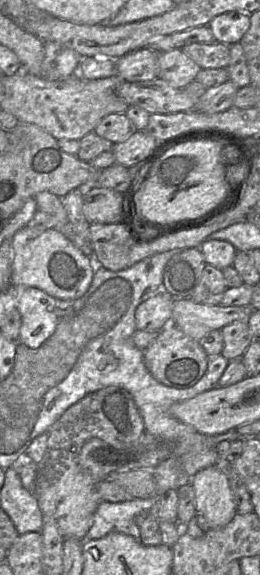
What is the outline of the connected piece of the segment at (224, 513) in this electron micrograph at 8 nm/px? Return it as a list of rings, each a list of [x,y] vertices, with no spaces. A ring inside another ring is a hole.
[[[219,465],[198,471],[191,479],[196,514],[207,520],[210,529],[226,526],[237,514],[228,474]]]

